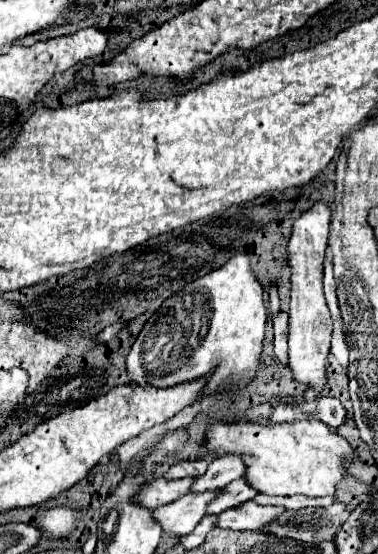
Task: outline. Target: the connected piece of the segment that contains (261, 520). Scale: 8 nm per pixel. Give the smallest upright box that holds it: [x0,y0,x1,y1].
[219,501,287,529]

